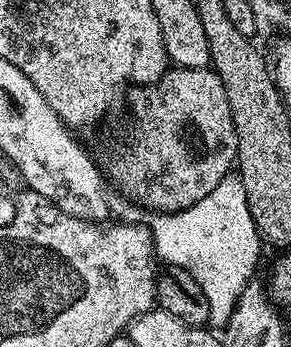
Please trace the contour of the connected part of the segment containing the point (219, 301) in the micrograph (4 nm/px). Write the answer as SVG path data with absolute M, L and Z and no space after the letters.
M226 175L224 181L220 181L212 193L208 193L208 197L200 197L200 201L183 211L143 209L125 197L113 200L112 211L115 216L125 217L131 223L141 223L150 229L155 252L163 260L170 259L166 261L173 266L183 267L196 277L204 289L204 297L208 297L210 323L215 328L225 328L236 309L240 293L255 276L253 273L258 267L258 254L264 248L264 240L248 209L241 175Z

